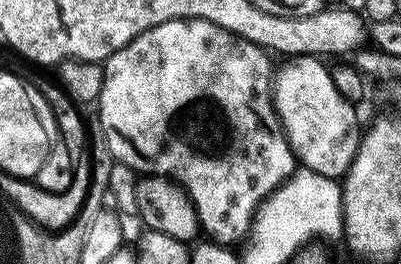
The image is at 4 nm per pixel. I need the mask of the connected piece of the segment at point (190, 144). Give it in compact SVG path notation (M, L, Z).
M183 18L174 20L166 24L158 24L158 28L150 28L142 32L126 48L114 52L103 63L104 83L98 103L98 117L102 124L102 132L106 136L106 144L111 152L113 159L117 163L121 162L124 166L129 166L132 170L140 170L144 176L163 176L172 179L186 191L196 209L197 223L202 227L205 235L211 236L217 243L232 244L240 237L251 231L252 223L266 199L275 194L289 178L292 177L298 166L298 159L292 152L287 138L284 136L284 127L280 124L280 119L276 117L276 107L274 105L274 65L270 59L269 51L263 46L255 46L244 38L232 34L228 30L218 28L218 24L210 24L206 20L197 18Z

